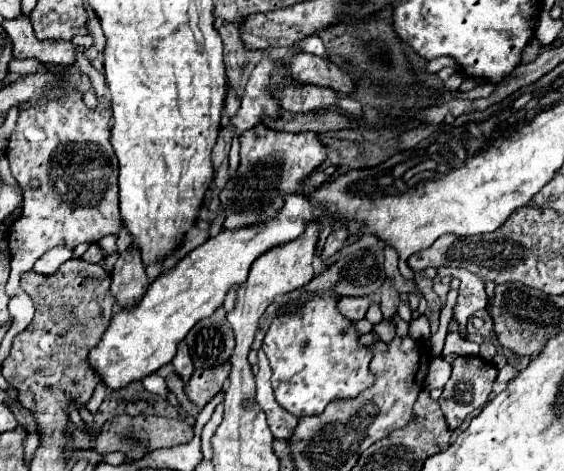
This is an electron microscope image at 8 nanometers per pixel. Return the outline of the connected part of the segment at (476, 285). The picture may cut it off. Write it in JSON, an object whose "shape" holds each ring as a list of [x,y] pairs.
{"shape":[[[440,267],[438,275],[452,275],[460,279],[460,289],[458,289],[458,303],[454,307],[454,319],[460,325],[460,335],[466,335],[466,321],[472,313],[486,309],[488,305],[488,295],[484,291],[484,281],[478,279],[478,275],[464,271],[464,269],[454,269],[454,267]]]}

